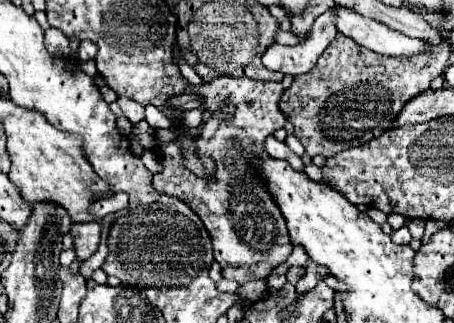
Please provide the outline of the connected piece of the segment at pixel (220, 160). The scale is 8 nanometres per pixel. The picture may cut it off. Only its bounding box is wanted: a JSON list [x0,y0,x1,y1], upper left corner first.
[152,76,292,286]

